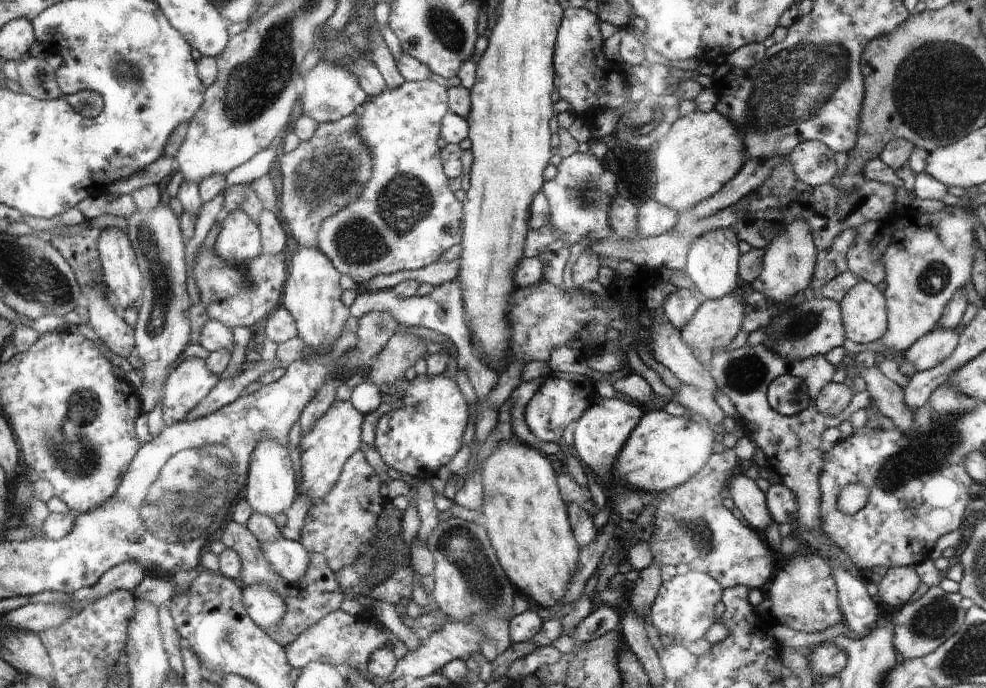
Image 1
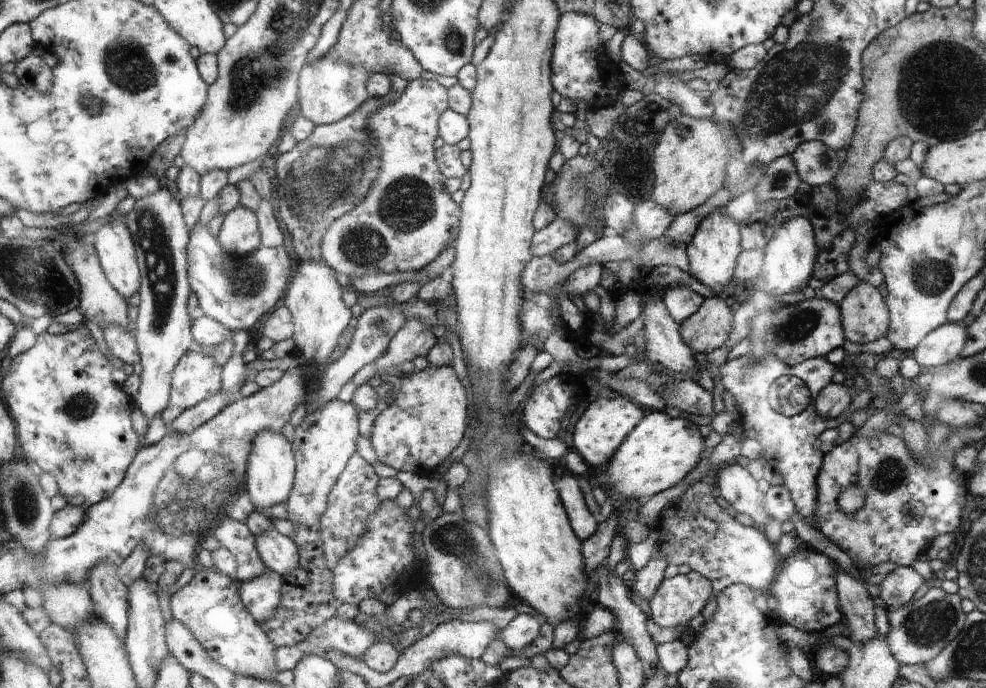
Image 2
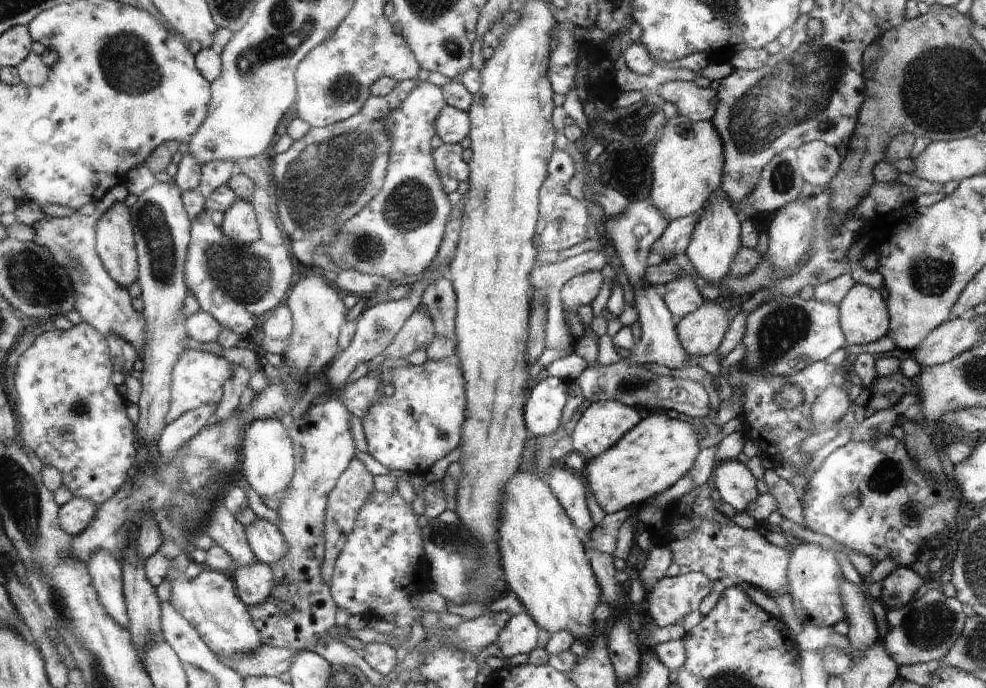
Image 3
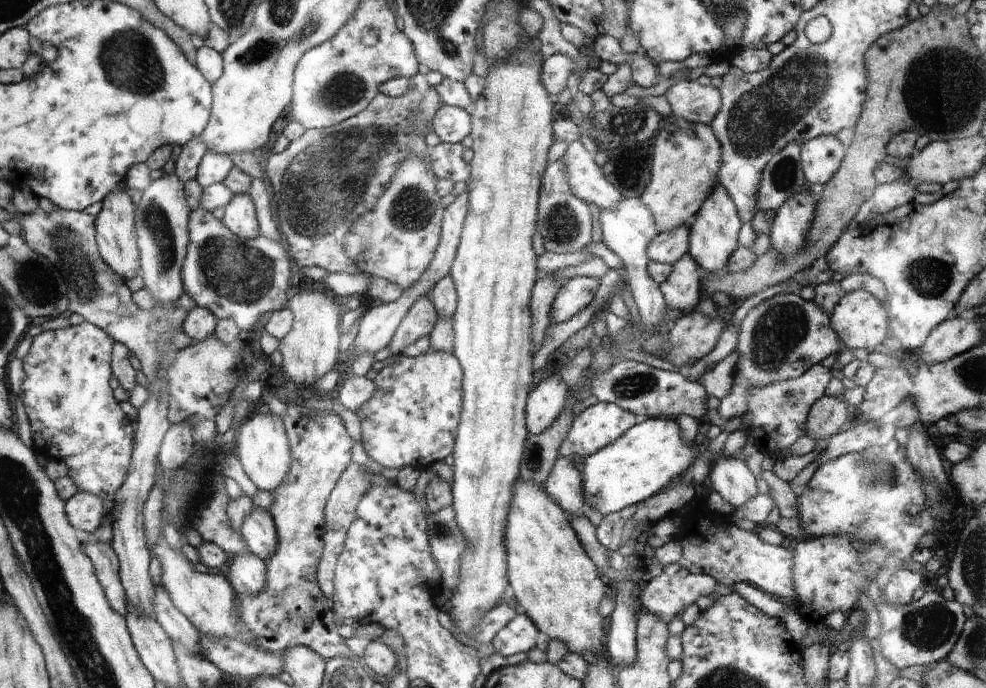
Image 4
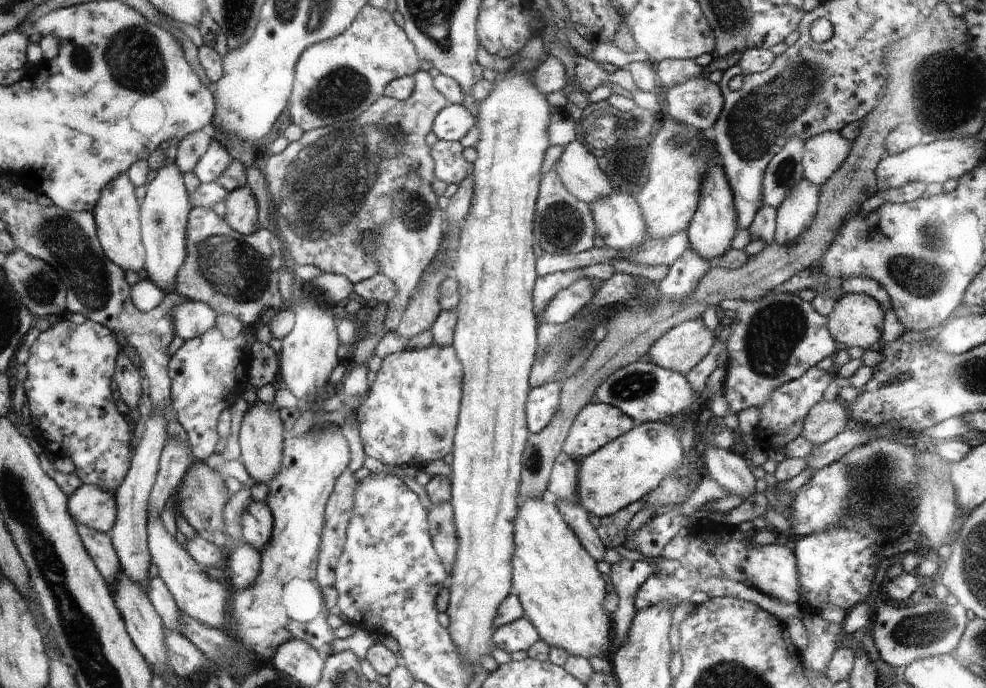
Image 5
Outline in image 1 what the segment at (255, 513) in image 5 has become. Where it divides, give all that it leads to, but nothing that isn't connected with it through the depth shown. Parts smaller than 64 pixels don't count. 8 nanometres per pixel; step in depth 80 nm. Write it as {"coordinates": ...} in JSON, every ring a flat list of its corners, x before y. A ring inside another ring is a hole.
{"coordinates":[[281,536,277,540,260,544,266,560,284,582,298,580,308,568,309,552,300,541]]}

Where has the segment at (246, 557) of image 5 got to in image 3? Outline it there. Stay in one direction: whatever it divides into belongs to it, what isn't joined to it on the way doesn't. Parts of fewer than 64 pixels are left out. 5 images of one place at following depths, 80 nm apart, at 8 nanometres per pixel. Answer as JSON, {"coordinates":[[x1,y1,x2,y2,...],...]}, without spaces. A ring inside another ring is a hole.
{"coordinates":[[258,560,245,567,235,567,232,571,237,584,238,596,246,604,262,604,272,599,276,587,273,568]]}

